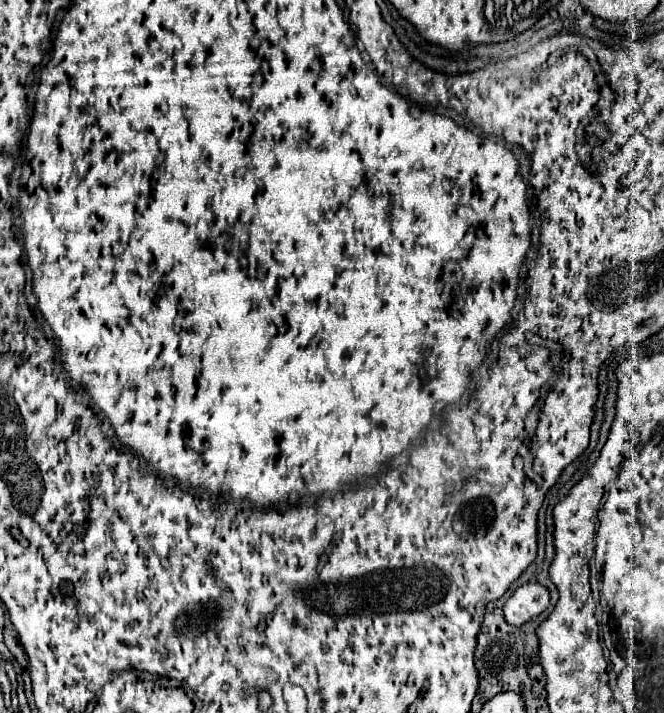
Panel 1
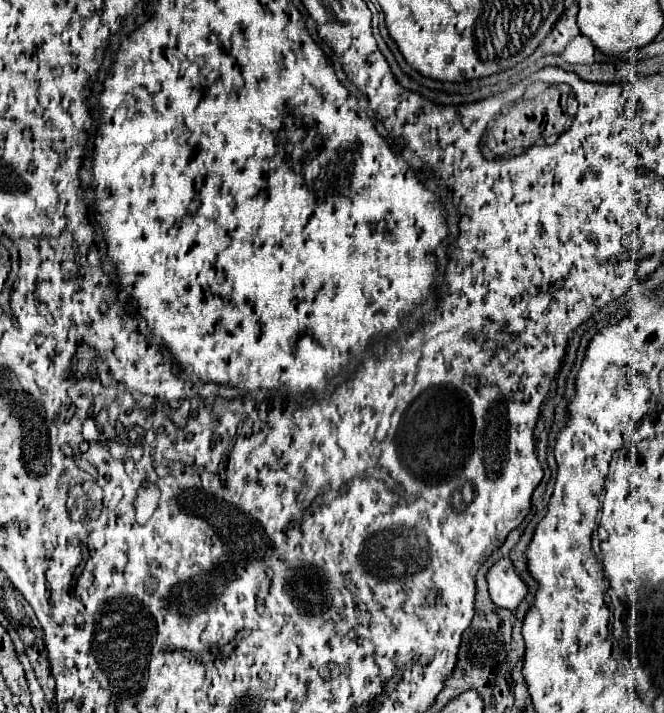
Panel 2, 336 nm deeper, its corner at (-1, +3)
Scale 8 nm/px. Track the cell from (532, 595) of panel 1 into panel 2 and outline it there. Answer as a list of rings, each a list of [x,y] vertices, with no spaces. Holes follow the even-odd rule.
[[[500,558],[488,570],[486,580],[488,580],[490,598],[500,608],[514,610],[524,600],[524,596],[528,594],[528,586],[516,574],[510,558]]]

